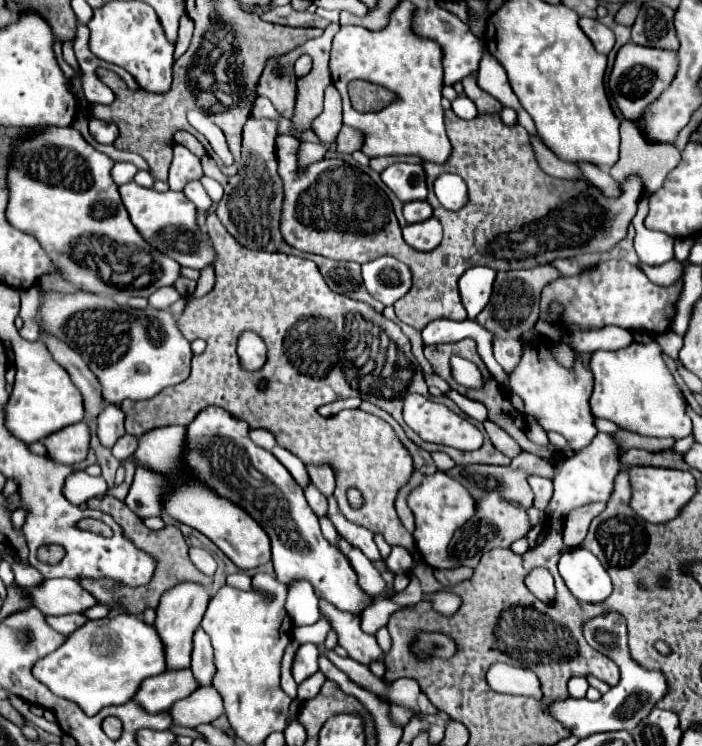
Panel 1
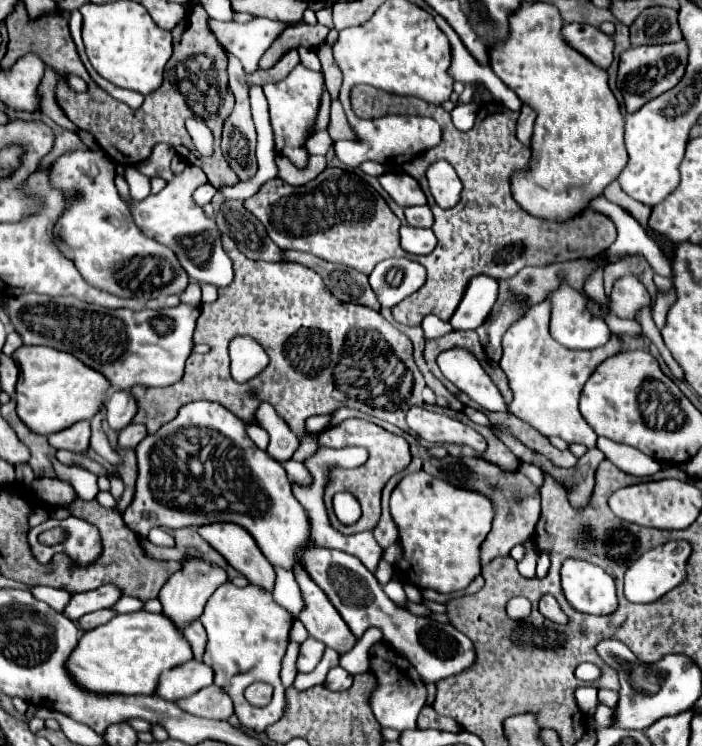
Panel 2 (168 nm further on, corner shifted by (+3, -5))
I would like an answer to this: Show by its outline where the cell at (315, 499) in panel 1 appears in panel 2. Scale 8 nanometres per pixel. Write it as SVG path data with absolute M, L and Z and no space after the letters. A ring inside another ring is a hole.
M287 459L287 461L283 461L283 467L285 467L287 475L293 477L297 483L301 483L301 485L309 485L309 483L311 483L311 479L309 479L309 471L307 471L299 461L295 461L295 459Z

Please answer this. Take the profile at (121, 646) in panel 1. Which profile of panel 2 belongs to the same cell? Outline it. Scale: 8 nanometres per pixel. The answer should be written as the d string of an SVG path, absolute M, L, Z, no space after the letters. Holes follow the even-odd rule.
M137 611L127 615L115 615L107 625L87 631L75 651L69 657L69 671L73 679L95 693L153 693L159 681L159 673L173 669L193 659L189 641L173 627L173 621L161 613Z

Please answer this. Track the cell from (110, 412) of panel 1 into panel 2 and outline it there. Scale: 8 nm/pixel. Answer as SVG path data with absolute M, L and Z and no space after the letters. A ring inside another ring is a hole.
M117 391L109 397L105 403L105 417L111 425L111 429L121 431L133 421L133 415L137 413L137 403L133 403L133 395L129 391Z

